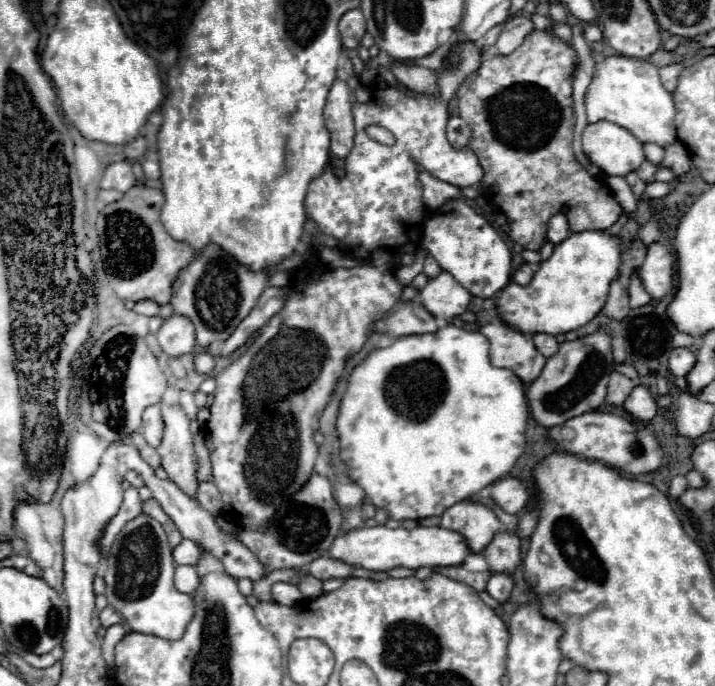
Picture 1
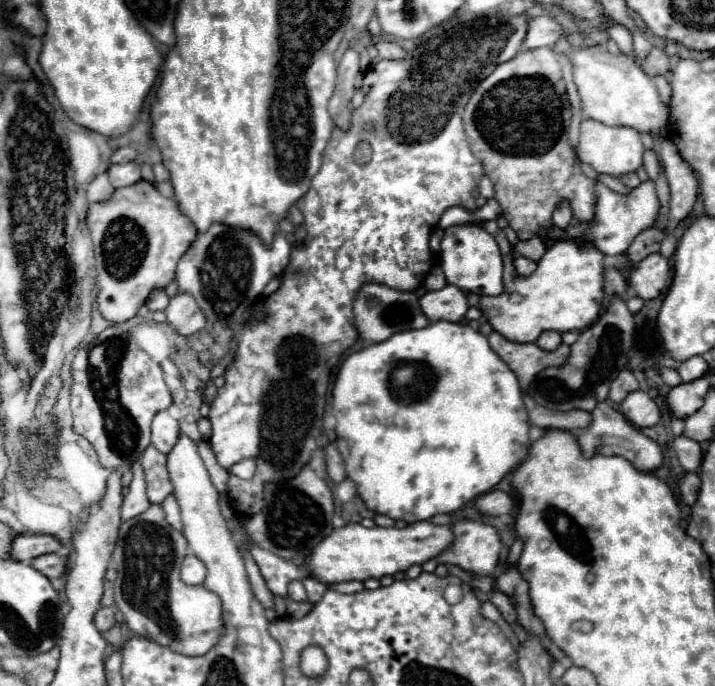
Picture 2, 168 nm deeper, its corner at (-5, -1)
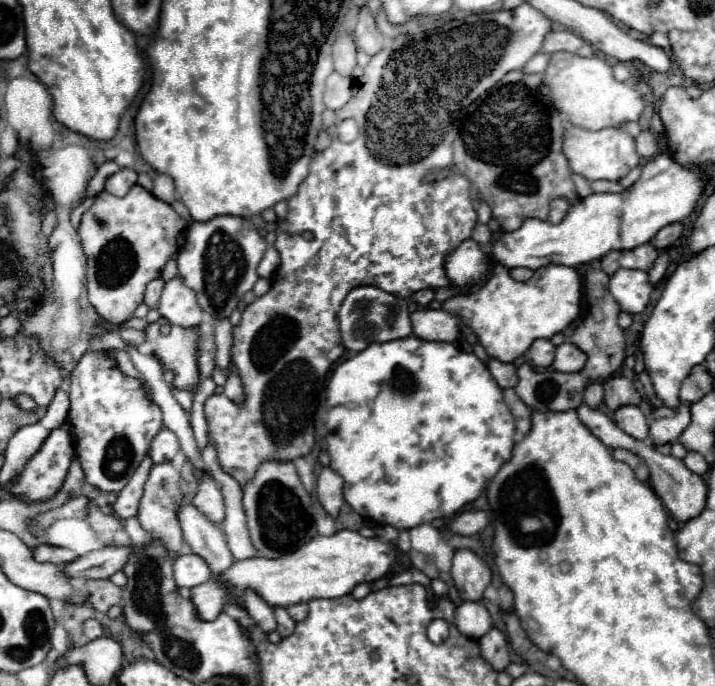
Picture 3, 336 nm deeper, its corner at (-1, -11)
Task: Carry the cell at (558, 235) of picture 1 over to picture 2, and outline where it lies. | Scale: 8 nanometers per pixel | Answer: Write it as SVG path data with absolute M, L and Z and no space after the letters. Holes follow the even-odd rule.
M562 201L562 203L556 207L554 217L552 217L552 223L554 223L554 227L558 227L558 229L570 227L570 223L572 223L572 209L570 209L570 205L568 205L566 201Z

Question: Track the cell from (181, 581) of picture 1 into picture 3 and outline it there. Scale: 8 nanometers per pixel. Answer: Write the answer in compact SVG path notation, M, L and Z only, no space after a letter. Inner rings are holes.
M194 553L176 557L172 569L178 587L196 587L200 583L206 583L212 577L212 571L206 565L206 561Z

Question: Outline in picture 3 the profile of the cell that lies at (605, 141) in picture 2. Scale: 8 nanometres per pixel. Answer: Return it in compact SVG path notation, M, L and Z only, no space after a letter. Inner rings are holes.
M572 127L572 129L564 131L562 153L568 159L572 173L578 173L578 175L586 177L588 181L596 181L596 179L618 181L632 167L636 167L638 161L640 161L638 153L634 149L634 139L618 127L606 127L606 129L600 129L600 131L588 131L588 129Z

